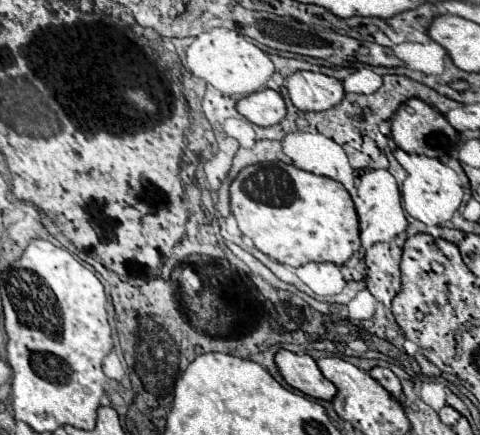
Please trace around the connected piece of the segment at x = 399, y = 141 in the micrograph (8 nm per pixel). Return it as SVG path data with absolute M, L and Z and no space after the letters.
M410 98L396 110L392 118L392 140L400 150L408 154L424 154L430 158L440 158L456 148L458 132L448 124L448 120L438 110L434 110L420 98Z

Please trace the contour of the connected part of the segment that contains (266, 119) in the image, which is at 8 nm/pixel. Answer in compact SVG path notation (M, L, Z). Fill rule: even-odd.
M260 90L236 102L236 110L256 126L268 128L286 116L286 106L276 90Z

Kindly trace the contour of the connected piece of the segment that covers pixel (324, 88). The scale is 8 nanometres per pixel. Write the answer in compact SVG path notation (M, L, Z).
M316 72L290 74L286 78L286 88L292 104L302 112L328 110L344 98L344 86L340 80Z

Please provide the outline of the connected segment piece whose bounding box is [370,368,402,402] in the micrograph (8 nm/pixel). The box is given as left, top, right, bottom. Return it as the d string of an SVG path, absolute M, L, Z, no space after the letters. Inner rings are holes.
M374 368L374 370L370 370L370 376L374 380L378 380L390 392L390 396L394 400L398 400L398 402L402 400L402 386L400 386L400 380L394 376L392 370L388 370L388 368Z

